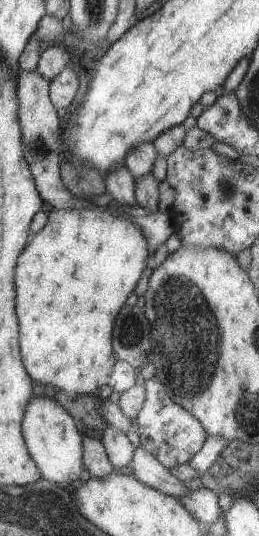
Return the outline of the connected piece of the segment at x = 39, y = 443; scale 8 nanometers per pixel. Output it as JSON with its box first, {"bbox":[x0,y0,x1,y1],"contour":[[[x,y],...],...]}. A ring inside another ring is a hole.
{"bbox":[21,395,84,488],"contour":[[[31,395],[27,399],[21,421],[23,440],[40,472],[40,478],[69,488],[69,482],[79,479],[84,468],[81,434],[72,416],[53,398]]]}

